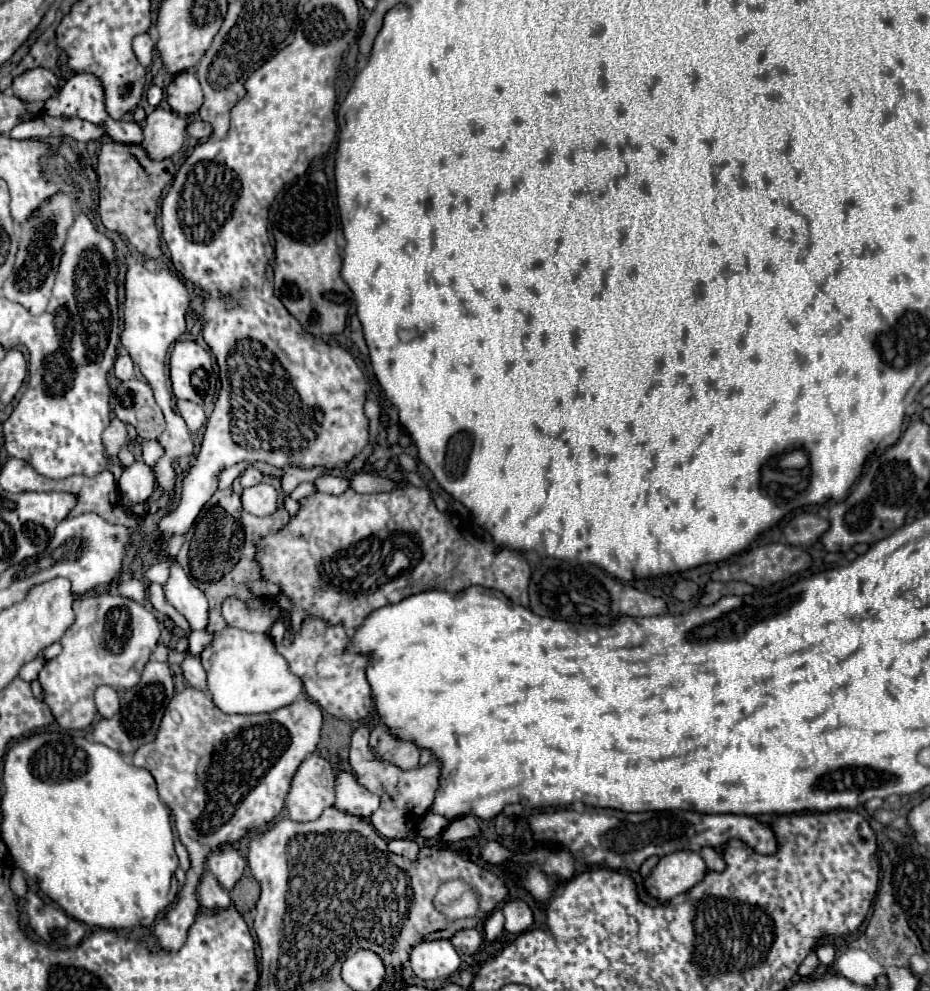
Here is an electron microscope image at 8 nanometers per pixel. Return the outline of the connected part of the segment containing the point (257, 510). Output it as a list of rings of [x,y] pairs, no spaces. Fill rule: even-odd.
[[[261,482],[253,488],[245,488],[241,494],[241,500],[245,510],[255,516],[271,516],[281,506],[279,490],[267,482]]]

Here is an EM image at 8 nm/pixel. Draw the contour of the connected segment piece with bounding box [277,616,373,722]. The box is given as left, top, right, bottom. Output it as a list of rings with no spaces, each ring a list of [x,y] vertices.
[[[305,616],[303,624],[301,624],[301,630],[295,636],[293,644],[287,646],[285,650],[283,650],[283,646],[277,646],[277,650],[289,662],[291,672],[303,680],[305,692],[309,694],[309,698],[313,702],[317,702],[325,712],[337,716],[339,720],[353,720],[353,722],[357,722],[357,720],[365,720],[367,714],[369,714],[369,710],[371,710],[371,706],[373,706],[371,686],[369,686],[367,674],[365,674],[371,654],[351,654],[347,650],[349,644],[351,644],[351,636],[345,632],[343,626],[329,624],[329,622],[325,622],[323,618],[317,618],[317,616]]]

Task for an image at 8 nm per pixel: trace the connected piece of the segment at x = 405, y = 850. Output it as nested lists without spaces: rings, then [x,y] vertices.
[[[397,838],[397,840],[391,840],[389,842],[389,850],[393,854],[401,854],[409,860],[417,858],[417,852],[419,852],[419,846],[413,842],[413,840],[407,840],[407,838]]]

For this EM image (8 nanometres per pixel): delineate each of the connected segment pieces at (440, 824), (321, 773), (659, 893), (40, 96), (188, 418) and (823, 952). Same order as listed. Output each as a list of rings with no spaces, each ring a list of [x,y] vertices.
[[[427,812],[423,818],[421,818],[421,822],[419,822],[419,836],[423,836],[423,838],[433,838],[433,836],[437,836],[437,834],[441,834],[441,830],[447,826],[449,822],[443,818],[443,816],[437,816],[437,814],[431,814],[431,812]]]
[[[319,754],[307,756],[291,780],[291,790],[285,802],[289,818],[297,822],[315,820],[323,808],[333,806],[333,780],[333,768],[325,758]]]
[[[673,852],[657,862],[643,884],[651,898],[671,900],[677,894],[693,888],[705,876],[705,872],[705,862],[697,852]]]
[[[31,68],[19,74],[13,84],[13,94],[27,104],[45,102],[57,90],[57,76],[47,68]]]
[[[177,400],[177,412],[183,416],[183,420],[187,422],[191,432],[197,432],[205,424],[205,420],[207,420],[203,408],[199,404],[195,404],[195,402]]]
[[[823,944],[823,946],[819,946],[819,948],[815,950],[815,954],[819,956],[819,960],[821,960],[821,964],[823,964],[825,968],[829,968],[829,966],[835,962],[835,950],[833,950],[831,944]]]

